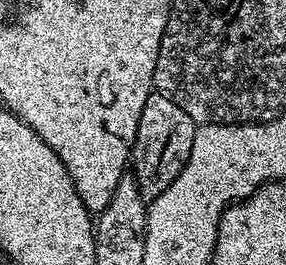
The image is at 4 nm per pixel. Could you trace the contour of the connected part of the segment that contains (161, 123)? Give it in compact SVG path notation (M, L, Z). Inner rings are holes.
M152 93L144 101L144 113L140 113L140 125L136 129L136 141L132 152L132 175L142 198L149 201L160 197L168 185L184 169L188 153L192 153L192 137L196 124L176 101L167 95Z

